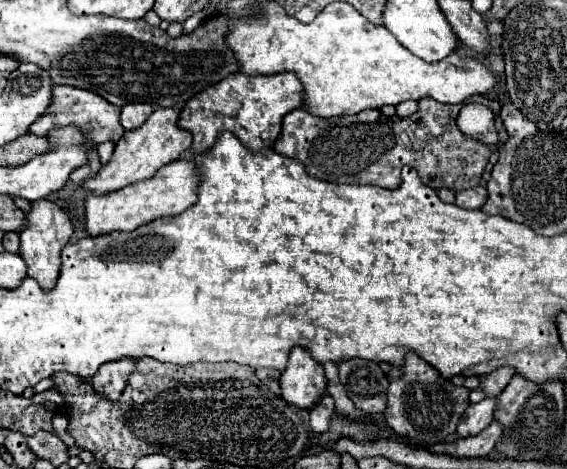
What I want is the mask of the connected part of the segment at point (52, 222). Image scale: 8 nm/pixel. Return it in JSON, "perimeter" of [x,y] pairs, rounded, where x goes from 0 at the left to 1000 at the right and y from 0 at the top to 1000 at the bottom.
{"perimeter":[[[81,422],[53,431],[53,448],[46,452],[46,478],[35,490],[35,546],[49,567],[49,588],[67,597],[67,606],[78,618],[88,618],[99,606],[106,576],[106,537],[123,503],[127,503],[127,478],[99,431],[88,431]]]}

